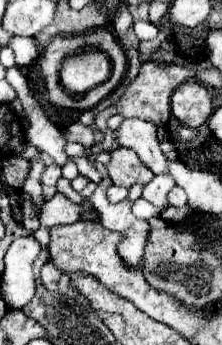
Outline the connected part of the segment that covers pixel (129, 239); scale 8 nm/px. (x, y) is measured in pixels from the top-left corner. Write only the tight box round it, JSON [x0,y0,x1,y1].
[91,161,150,268]

